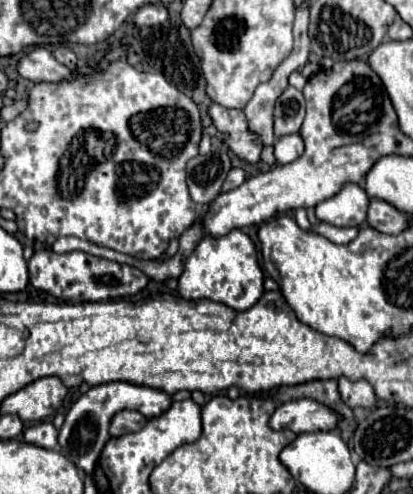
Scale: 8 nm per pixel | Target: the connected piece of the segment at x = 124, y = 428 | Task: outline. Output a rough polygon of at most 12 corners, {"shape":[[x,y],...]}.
{"shape":[[118,411],[110,435],[138,431],[146,417],[138,411]]}

